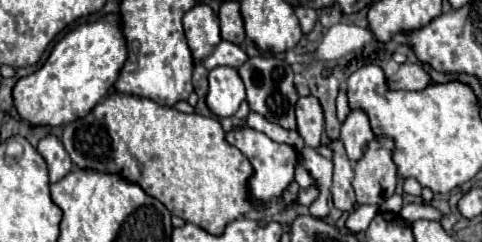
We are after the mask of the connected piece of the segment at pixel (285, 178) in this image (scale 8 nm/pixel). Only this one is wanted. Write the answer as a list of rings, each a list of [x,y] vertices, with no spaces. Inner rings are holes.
[[[242,127],[238,131],[230,131],[226,135],[228,143],[234,145],[236,149],[240,149],[248,161],[254,167],[254,175],[250,179],[250,193],[252,193],[252,201],[256,203],[256,211],[264,211],[268,209],[268,205],[272,203],[272,199],[280,197],[282,191],[292,183],[294,179],[294,167],[298,163],[298,153],[294,147],[290,145],[280,145],[276,141],[272,141],[270,137],[266,137],[264,133],[258,133],[250,127]]]

